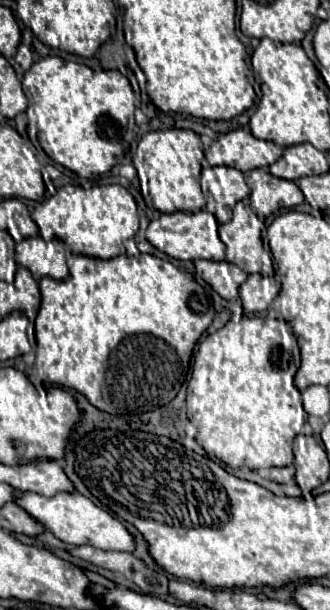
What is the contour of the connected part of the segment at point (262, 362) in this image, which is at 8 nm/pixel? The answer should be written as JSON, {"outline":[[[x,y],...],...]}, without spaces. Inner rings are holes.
{"outline":[[[243,317],[243,321],[239,323],[225,323],[221,329],[217,329],[215,333],[207,335],[201,343],[199,349],[195,353],[195,363],[193,363],[190,379],[187,385],[186,407],[187,417],[189,421],[197,427],[197,443],[209,453],[215,455],[217,459],[221,459],[223,463],[231,465],[231,467],[249,467],[249,469],[259,469],[259,467],[283,467],[283,465],[291,465],[293,463],[293,439],[297,433],[301,433],[301,427],[307,419],[305,409],[301,400],[301,392],[295,387],[294,377],[301,364],[300,349],[296,346],[292,351],[292,357],[285,351],[285,344],[296,344],[296,339],[291,332],[290,325],[284,320],[269,319],[269,317]]]}

